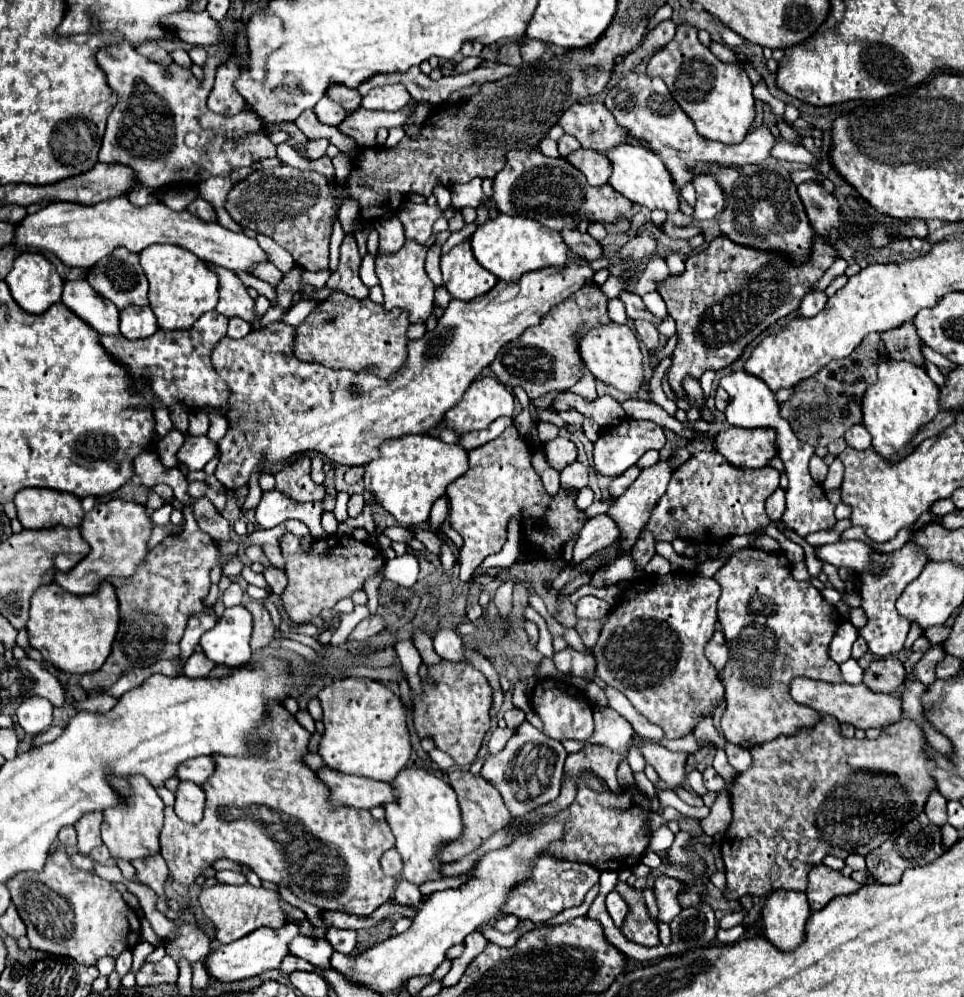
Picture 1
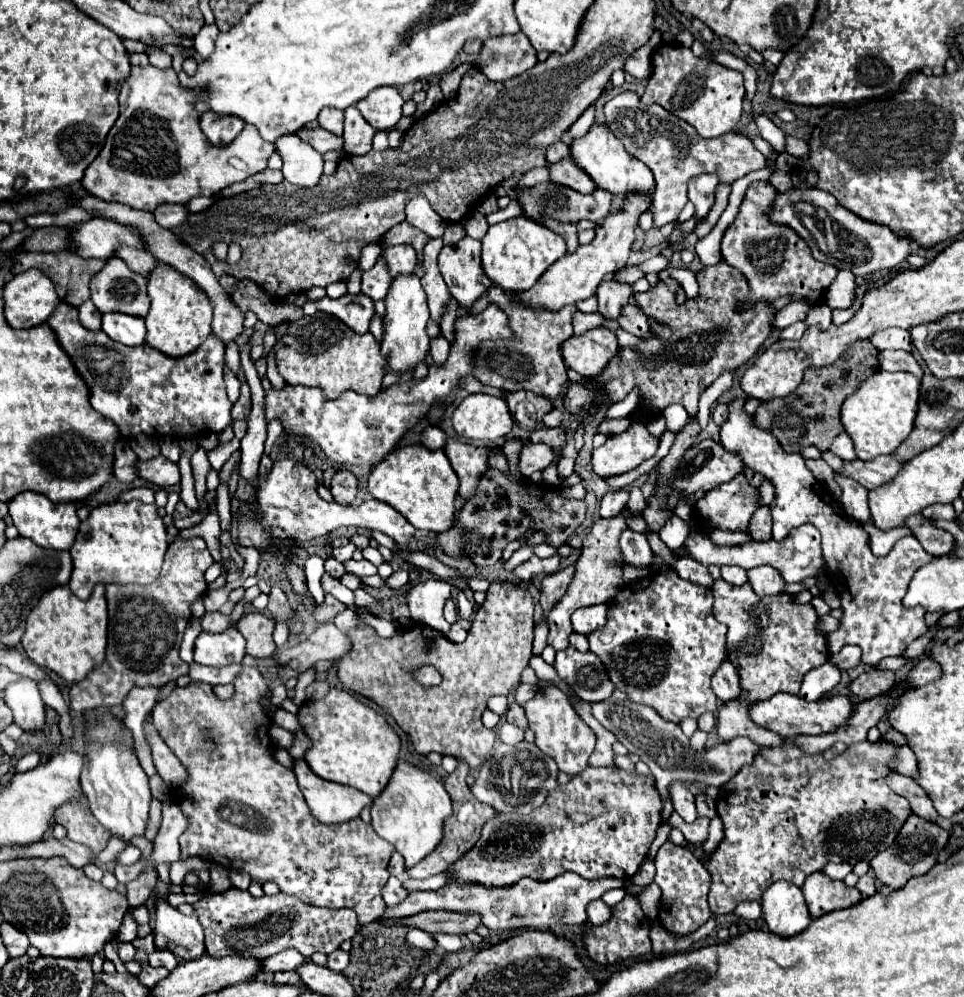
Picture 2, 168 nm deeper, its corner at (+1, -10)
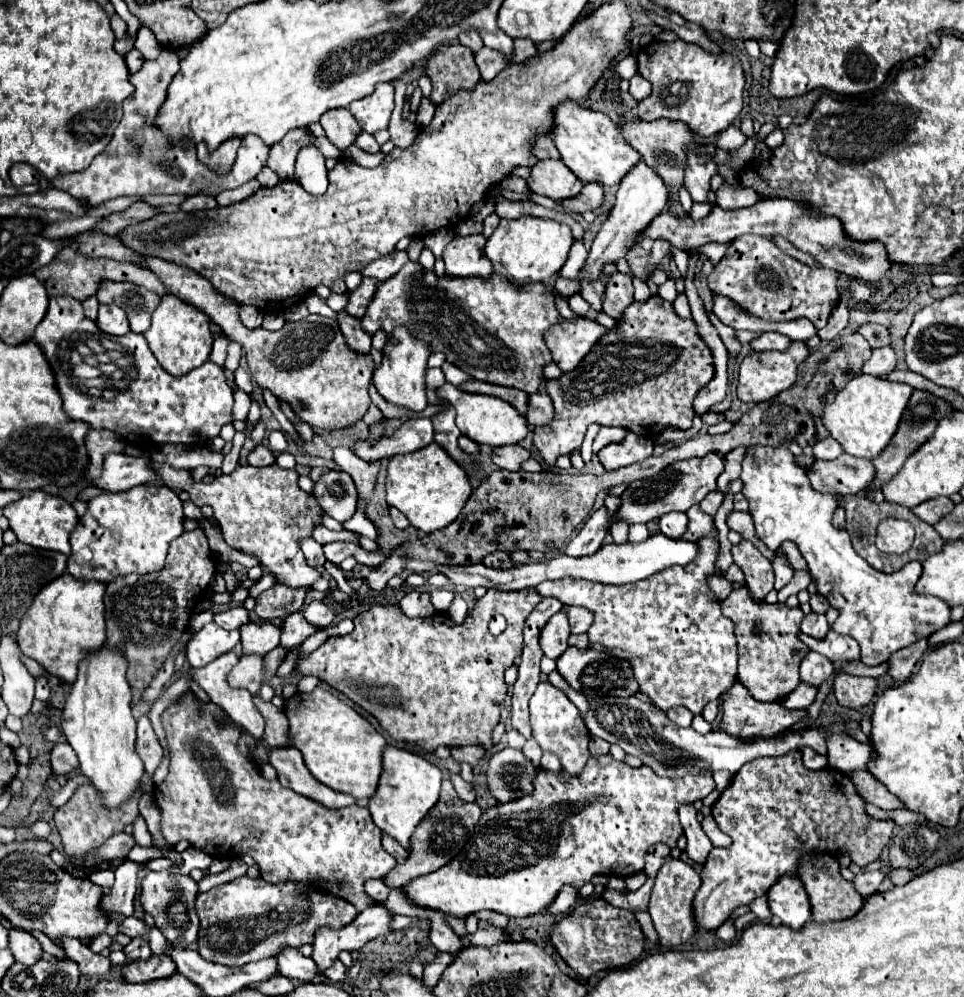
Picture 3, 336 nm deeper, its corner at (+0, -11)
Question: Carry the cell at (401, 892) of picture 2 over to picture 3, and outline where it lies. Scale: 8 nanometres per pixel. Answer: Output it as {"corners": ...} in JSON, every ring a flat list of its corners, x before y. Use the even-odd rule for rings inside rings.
{"corners":[[368,880,366,882,366,894,376,900,376,902,382,902,386,900,386,896,390,894,390,888,382,882,382,880]]}

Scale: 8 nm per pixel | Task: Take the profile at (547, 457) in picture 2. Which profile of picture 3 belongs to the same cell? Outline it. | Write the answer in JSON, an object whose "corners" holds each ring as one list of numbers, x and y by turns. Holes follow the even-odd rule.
{"corners":[[518,444,494,448,494,452,492,452,492,462,494,462,498,468,504,468,504,470,520,470,520,464,522,464,524,460,528,460,528,458,530,458,528,450,524,450,524,448,518,446]]}

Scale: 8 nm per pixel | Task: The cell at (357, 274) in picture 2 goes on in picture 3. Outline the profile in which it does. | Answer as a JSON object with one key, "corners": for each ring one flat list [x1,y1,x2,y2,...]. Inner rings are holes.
{"corners":[[349,291,344,294,332,293,329,298,326,299,327,305,335,312,339,312,346,307,348,303]]}

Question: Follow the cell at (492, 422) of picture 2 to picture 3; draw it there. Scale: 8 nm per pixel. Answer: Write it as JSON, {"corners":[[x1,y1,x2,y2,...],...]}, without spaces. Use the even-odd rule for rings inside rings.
{"corners":[[442,384,442,388,436,388,436,396,450,402,456,410,456,426,464,436,474,440,476,444,488,444,488,446,504,446,504,444,518,444,528,434,528,420,522,416,512,404,508,404,502,398,496,396,484,396,484,394,468,394,458,390,452,384]]}

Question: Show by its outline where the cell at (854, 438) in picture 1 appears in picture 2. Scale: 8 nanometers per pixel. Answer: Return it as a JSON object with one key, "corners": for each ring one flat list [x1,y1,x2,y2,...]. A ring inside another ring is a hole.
{"corners":[[841,433,829,447,829,451,833,451,837,457,841,457,843,461,849,461,849,459,857,459,855,451,853,451,853,439,849,439,849,435]]}

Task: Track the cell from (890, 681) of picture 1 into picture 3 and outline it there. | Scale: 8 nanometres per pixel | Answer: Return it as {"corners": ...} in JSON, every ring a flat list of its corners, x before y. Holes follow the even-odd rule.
{"corners":[[838,674,834,680,834,696,844,708,862,708,872,700,876,686,878,682,874,678]]}

